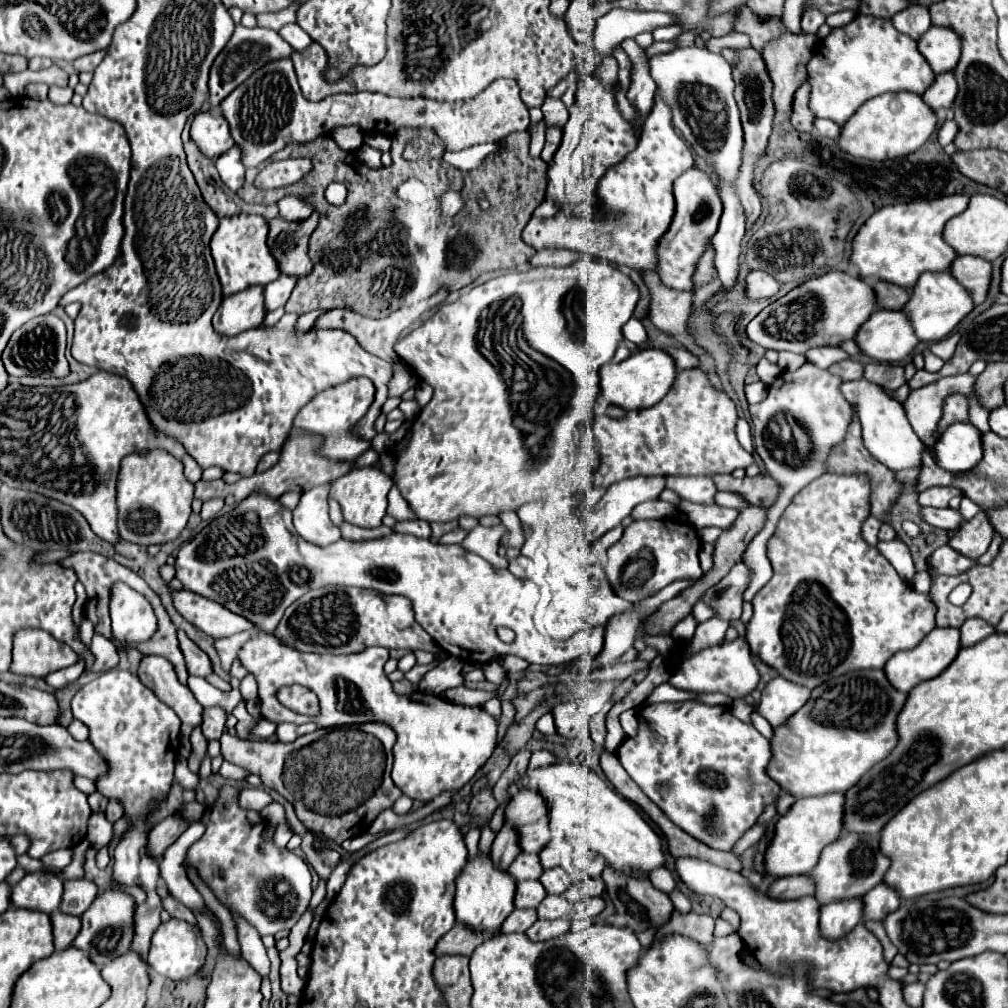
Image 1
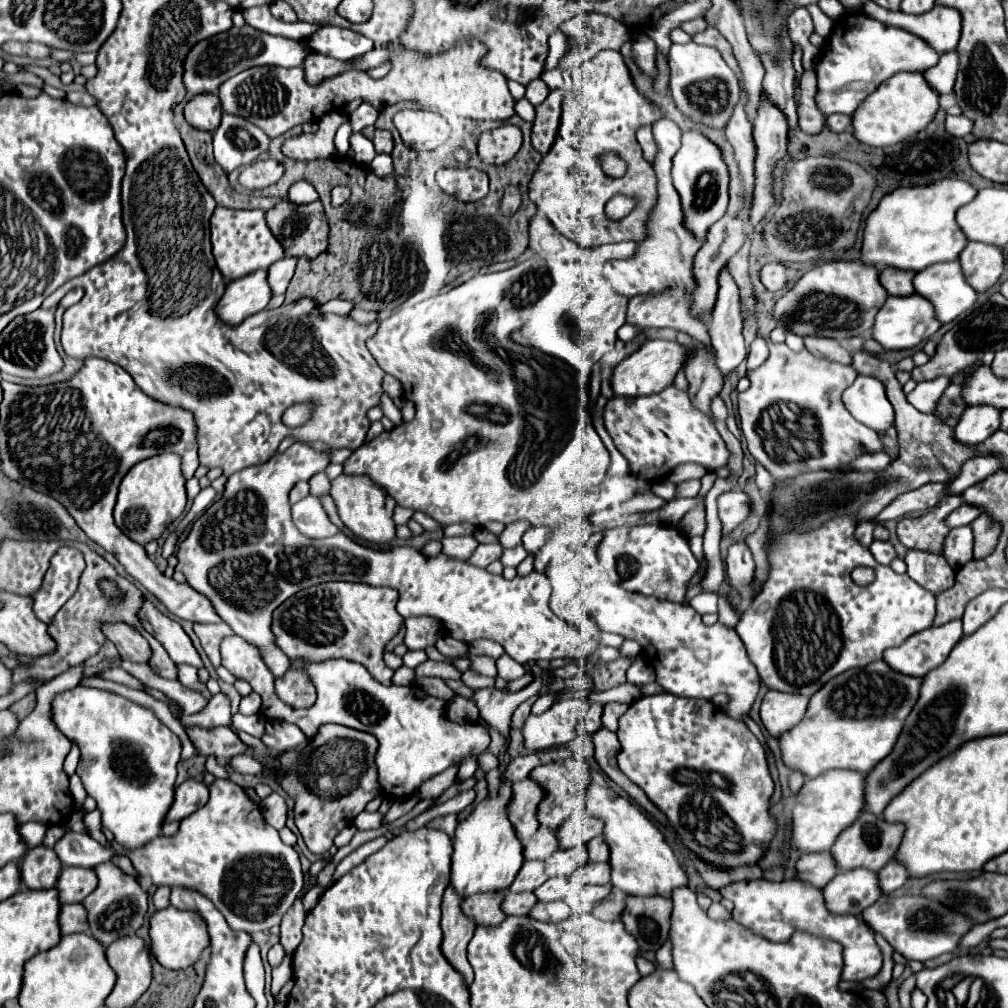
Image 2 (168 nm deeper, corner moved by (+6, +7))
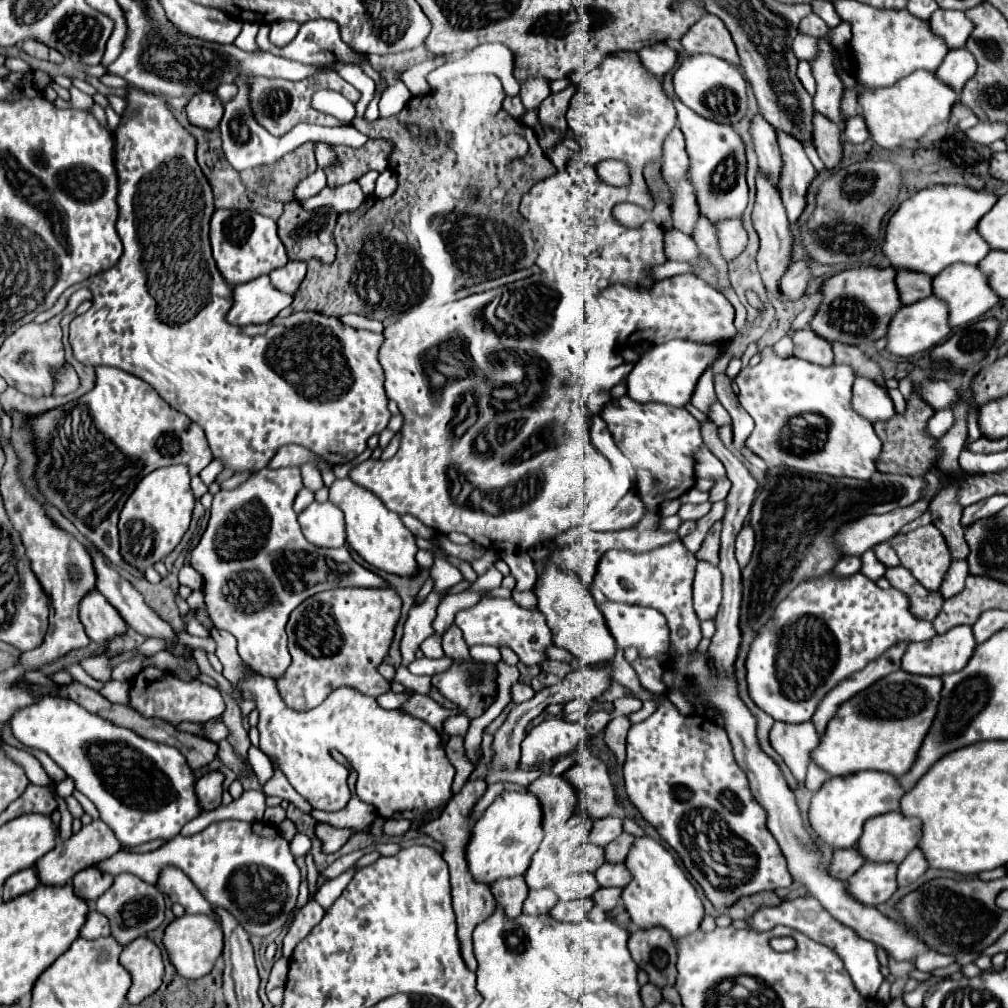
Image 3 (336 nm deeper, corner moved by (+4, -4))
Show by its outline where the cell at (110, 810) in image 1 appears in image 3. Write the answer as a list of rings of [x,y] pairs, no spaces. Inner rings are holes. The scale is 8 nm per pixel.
[[[96,819],[90,825],[84,825],[68,841],[64,841],[64,843],[58,841],[52,851],[48,851],[44,857],[38,859],[38,863],[36,863],[38,879],[40,879],[42,885],[48,885],[48,887],[64,887],[72,881],[72,877],[78,871],[82,871],[82,869],[98,863],[98,861],[104,861],[104,859],[112,857],[120,847],[122,845],[120,845],[118,839],[114,839],[114,833],[110,831],[110,827],[104,821]]]

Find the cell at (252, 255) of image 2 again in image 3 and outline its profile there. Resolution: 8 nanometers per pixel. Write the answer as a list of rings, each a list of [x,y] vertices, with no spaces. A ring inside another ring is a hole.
[[[218,209],[210,223],[210,241],[216,265],[228,285],[248,283],[254,277],[268,275],[270,271],[288,263],[284,245],[276,233],[276,221],[252,211]]]

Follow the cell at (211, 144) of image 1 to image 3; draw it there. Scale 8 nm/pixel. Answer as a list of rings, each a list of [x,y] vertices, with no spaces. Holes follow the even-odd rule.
[[[198,93],[186,105],[186,113],[188,113],[188,121],[192,125],[216,129],[222,119],[224,107],[222,107],[220,99],[216,97],[216,93]]]

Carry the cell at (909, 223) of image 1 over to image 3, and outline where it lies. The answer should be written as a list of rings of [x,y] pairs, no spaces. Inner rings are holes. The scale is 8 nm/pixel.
[[[928,187],[902,201],[896,213],[888,219],[882,253],[894,269],[910,267],[910,271],[926,271],[938,275],[952,263],[976,265],[988,251],[988,243],[976,233],[980,217],[998,201],[998,195],[988,191],[972,191],[970,187]]]

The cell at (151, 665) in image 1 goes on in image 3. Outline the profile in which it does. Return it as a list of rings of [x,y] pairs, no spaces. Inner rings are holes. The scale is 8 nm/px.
[[[94,589],[80,603],[80,621],[94,643],[110,643],[128,631],[120,613]]]

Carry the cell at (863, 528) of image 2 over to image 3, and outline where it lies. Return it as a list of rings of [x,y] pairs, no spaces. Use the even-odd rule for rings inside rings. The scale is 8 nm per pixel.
[[[846,555],[846,557],[842,557],[842,559],[838,561],[838,565],[836,565],[832,571],[836,571],[836,573],[842,575],[842,577],[854,575],[854,573],[860,571],[860,557],[858,557],[858,555]]]

